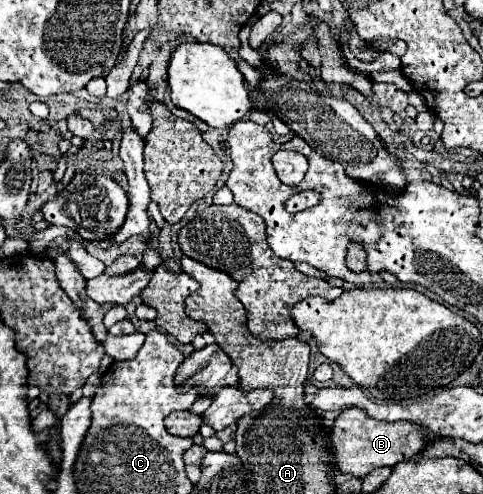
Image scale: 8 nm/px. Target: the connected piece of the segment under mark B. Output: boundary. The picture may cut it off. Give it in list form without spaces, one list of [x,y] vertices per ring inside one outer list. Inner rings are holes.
[[[348,407],[344,409],[334,427],[332,427],[332,441],[336,453],[336,467],[344,473],[352,473],[354,477],[366,477],[376,467],[394,467],[400,461],[412,459],[424,449],[426,429],[412,421],[378,421],[372,419],[364,409]]]

